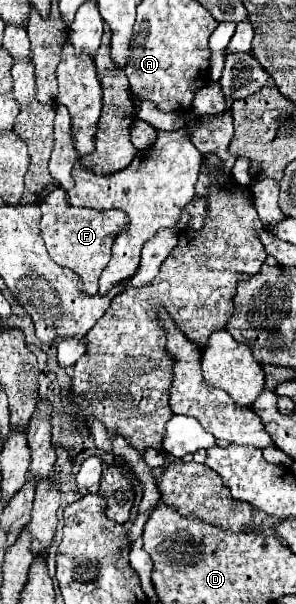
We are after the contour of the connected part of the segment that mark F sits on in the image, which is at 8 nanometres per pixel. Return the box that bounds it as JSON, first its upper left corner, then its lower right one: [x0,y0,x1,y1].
[41,189,127,295]

